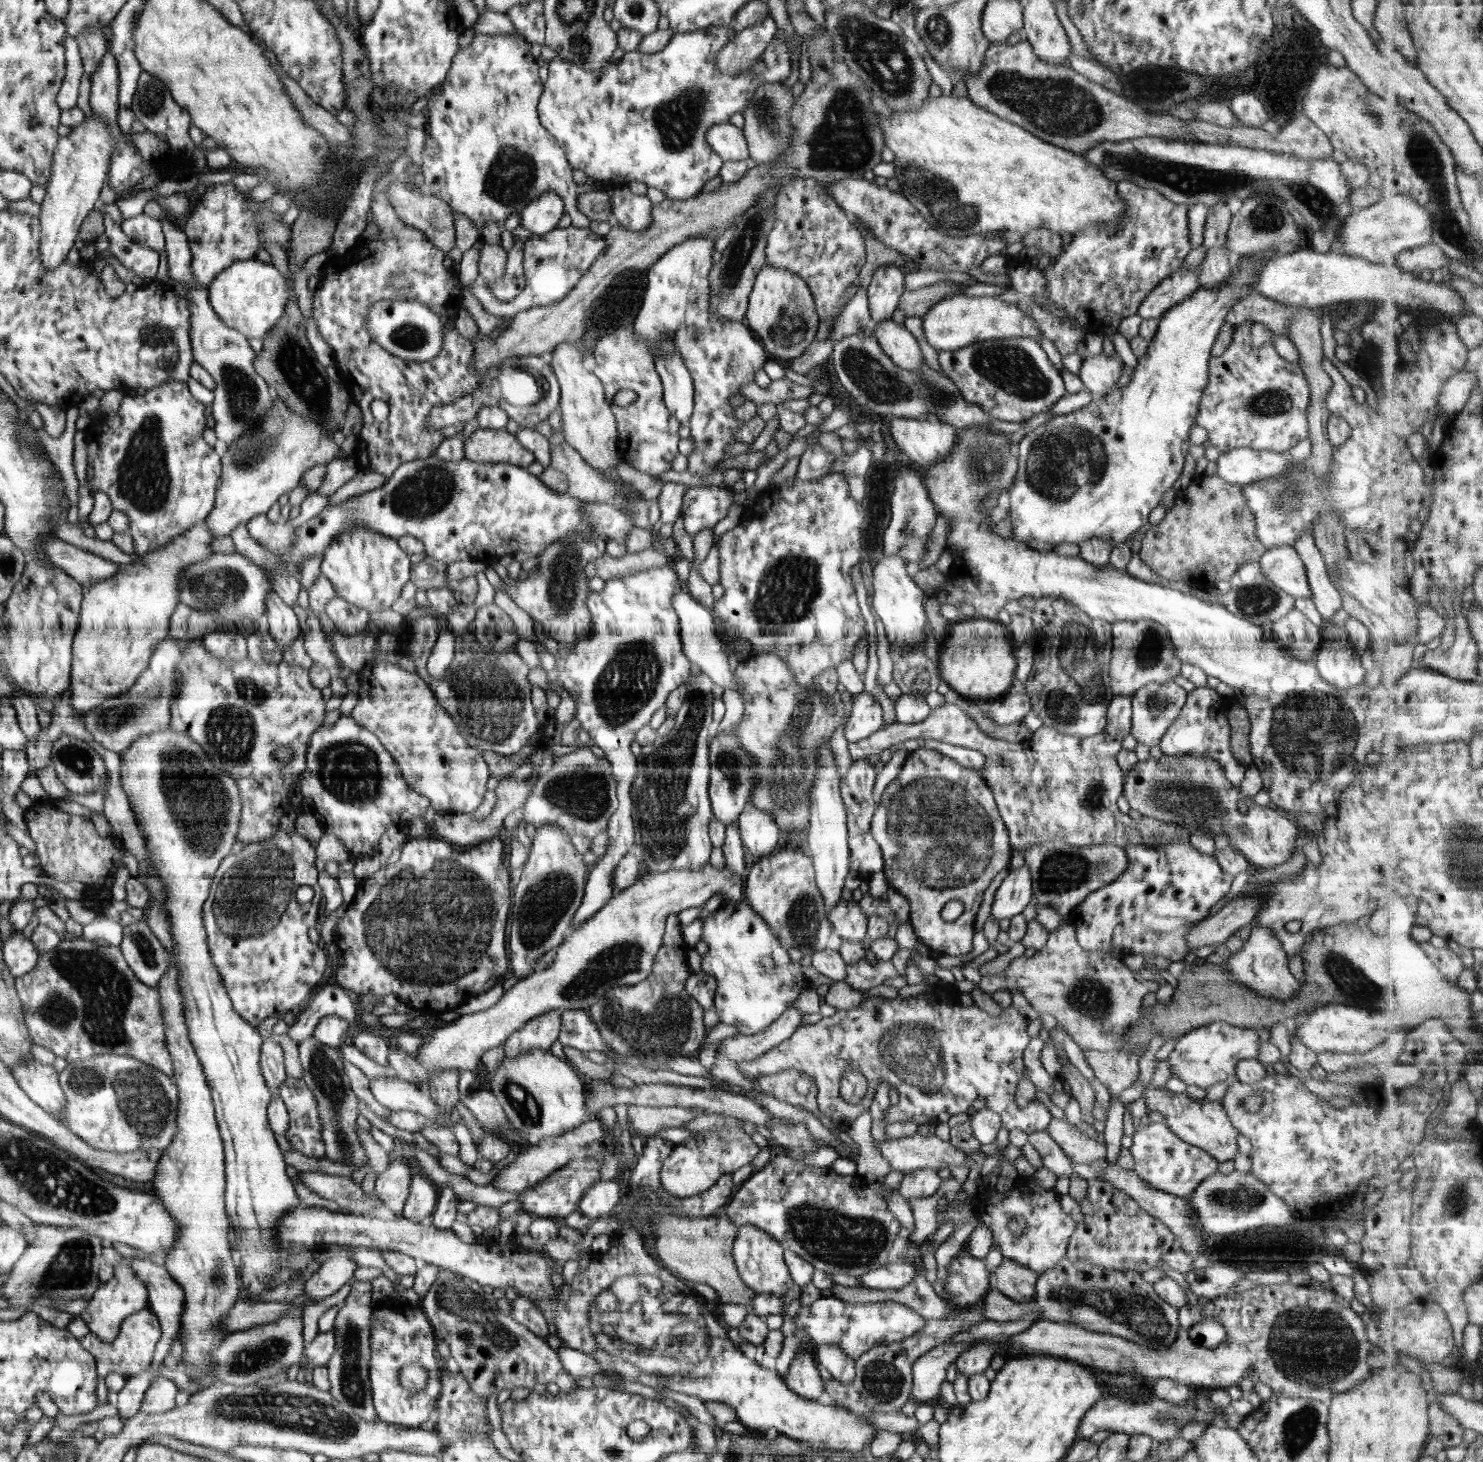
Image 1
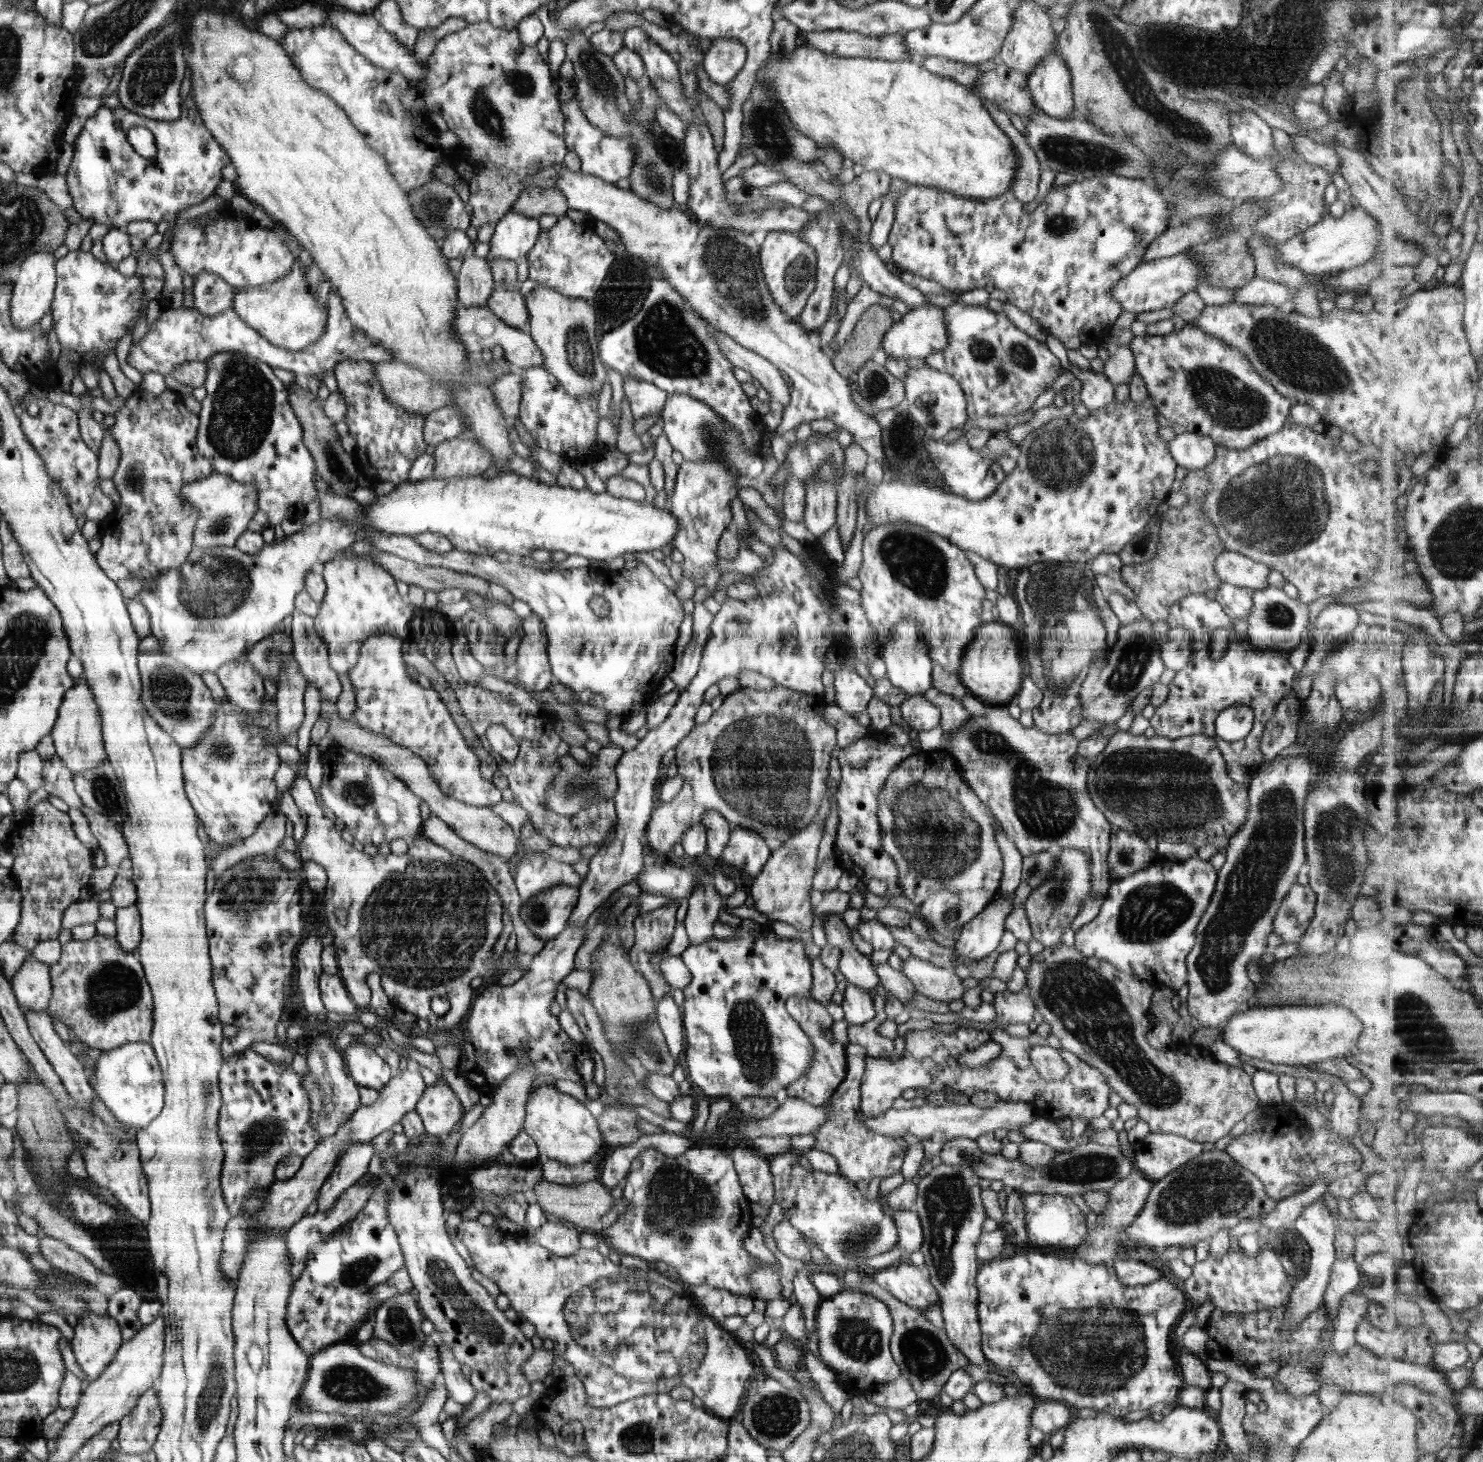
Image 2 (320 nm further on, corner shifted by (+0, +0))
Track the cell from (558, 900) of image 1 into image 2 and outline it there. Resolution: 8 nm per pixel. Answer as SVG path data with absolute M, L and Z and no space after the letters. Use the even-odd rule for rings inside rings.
M564 883L554 885L522 902L520 918L538 938L552 941L567 927L579 896L576 887Z

